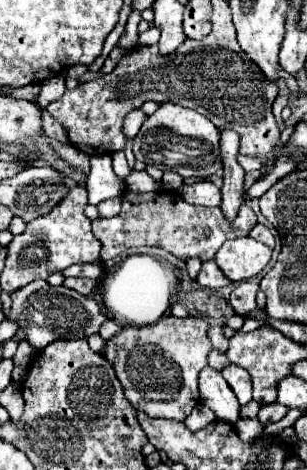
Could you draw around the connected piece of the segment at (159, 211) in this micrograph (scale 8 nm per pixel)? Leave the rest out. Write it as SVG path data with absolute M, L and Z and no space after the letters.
M125 191L123 209L119 215L111 219L95 219L93 221L93 235L101 241L101 261L109 261L123 253L129 247L139 245L153 245L161 247L175 257L187 261L191 257L199 257L201 261L209 261L215 257L219 247L227 239L239 239L249 233L249 229L257 223L257 215L251 207L243 205L239 215L233 223L227 223L225 215L219 207L201 207L189 205L177 193L169 191L153 191L153 193L133 193Z

